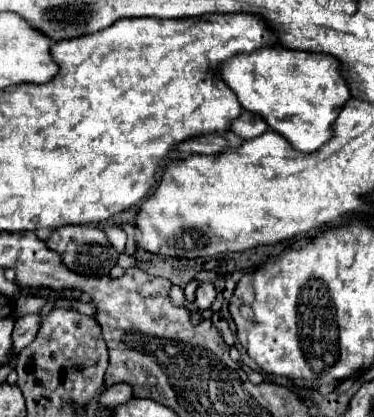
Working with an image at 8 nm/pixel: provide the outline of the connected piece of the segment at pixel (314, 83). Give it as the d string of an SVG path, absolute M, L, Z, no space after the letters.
M286 47L260 49L258 53L252 53L252 55L238 55L230 61L226 61L220 69L222 79L230 85L230 89L234 89L234 93L238 95L238 99L246 111L262 115L264 121L276 133L280 133L286 141L290 141L290 145L294 145L294 149L300 149L306 153L320 149L324 143L328 143L332 139L332 135L334 135L332 125L334 125L338 113L342 111L342 107L352 97L348 81L342 77L340 71L342 71L342 67L338 65L338 59L334 59L334 57L322 57L322 53L290 51Z

